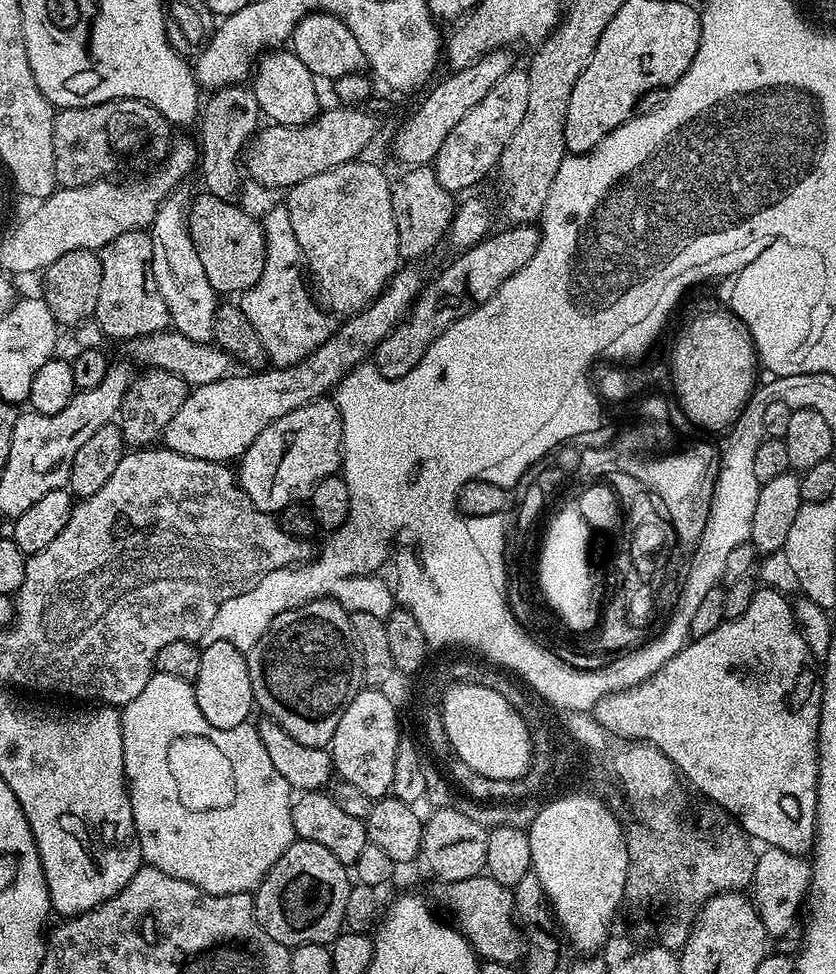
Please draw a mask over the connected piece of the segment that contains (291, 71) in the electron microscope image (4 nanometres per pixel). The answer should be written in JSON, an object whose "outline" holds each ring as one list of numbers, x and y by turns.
{"outline":[[272,50,261,55,254,64,254,75,250,87,257,98,261,113,274,124,296,128,299,124,310,124,322,111,320,96,316,93,317,77,302,66,300,59,291,50]]}

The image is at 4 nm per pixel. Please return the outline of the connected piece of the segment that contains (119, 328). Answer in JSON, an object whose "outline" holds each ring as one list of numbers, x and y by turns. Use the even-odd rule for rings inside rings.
{"outline":[[133,230,114,238,99,249,102,262,102,291,98,293,98,306,94,320,100,324,105,337,125,342,136,336,163,332,170,321,166,302,154,282,152,273,152,238,147,231]]}

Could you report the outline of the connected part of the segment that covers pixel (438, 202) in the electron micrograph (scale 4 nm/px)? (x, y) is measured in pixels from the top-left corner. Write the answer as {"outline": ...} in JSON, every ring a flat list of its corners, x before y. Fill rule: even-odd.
{"outline":[[412,166,392,184,392,205,398,226,398,246,405,261,416,262,419,256,432,252,440,243,445,243,452,227,452,218,458,207,453,193,444,189,438,182,435,167]]}

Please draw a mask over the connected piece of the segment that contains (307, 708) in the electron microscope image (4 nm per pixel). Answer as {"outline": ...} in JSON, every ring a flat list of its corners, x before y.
{"outline":[[321,598,310,600,307,604,300,605,299,608,288,608,282,614,278,614,262,634,262,638,253,646,252,650,247,653,248,669,252,679,252,699,255,707,264,711,263,715,269,720,278,722,290,738,302,742,302,746,314,746,315,748,328,748,334,738,334,730,338,730,338,718,342,718,342,710,350,706,350,702,360,693,360,689,365,687,364,667,360,664,360,653,356,650,356,642,352,639,352,622,350,619,349,609,340,605,339,600,335,598]]}

